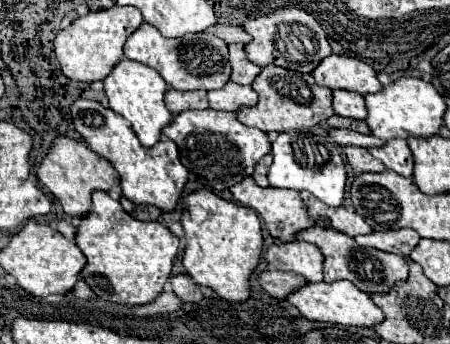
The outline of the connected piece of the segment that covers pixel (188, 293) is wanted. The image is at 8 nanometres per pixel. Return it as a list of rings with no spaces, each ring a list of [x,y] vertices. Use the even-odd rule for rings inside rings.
[[[176,275],[172,277],[172,291],[182,299],[182,301],[190,301],[190,303],[196,303],[200,301],[204,295],[202,295],[202,289],[200,285],[196,285],[188,275]]]

